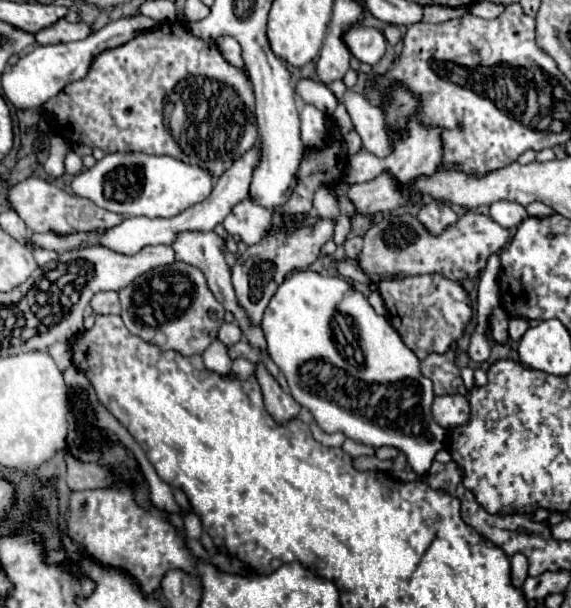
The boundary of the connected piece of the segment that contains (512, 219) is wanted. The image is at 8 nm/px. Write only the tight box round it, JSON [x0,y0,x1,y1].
[489,200,527,228]

